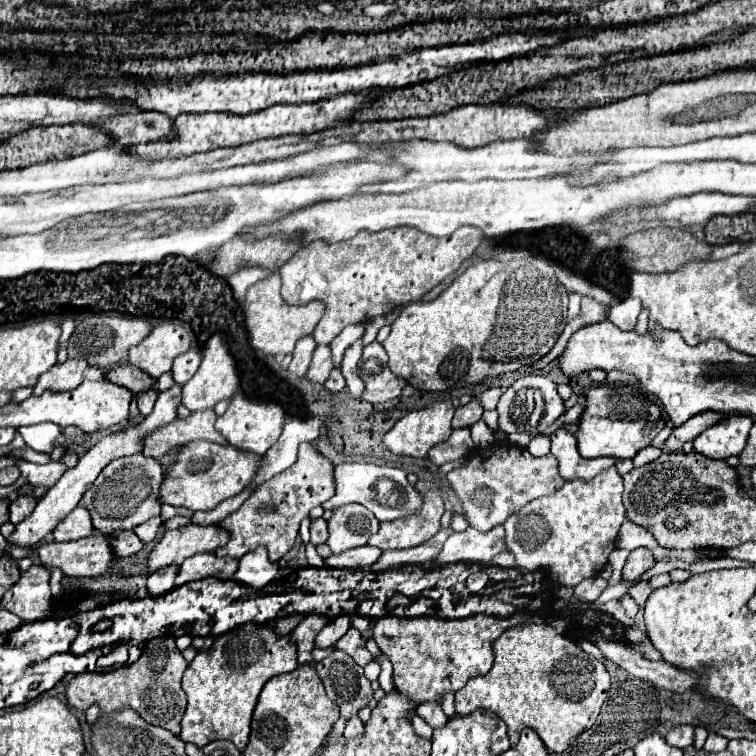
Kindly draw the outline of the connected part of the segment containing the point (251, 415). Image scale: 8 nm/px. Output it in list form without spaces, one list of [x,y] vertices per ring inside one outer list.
[[[235,394],[229,400],[225,414],[217,418],[215,428],[223,438],[227,438],[231,446],[237,446],[255,454],[265,454],[277,442],[283,428],[283,420],[285,420],[283,408],[277,402],[255,402],[245,398],[243,394]]]

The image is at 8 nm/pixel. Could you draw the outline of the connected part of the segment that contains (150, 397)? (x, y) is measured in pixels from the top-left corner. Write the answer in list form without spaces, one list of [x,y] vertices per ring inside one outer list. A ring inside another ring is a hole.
[[[147,390],[147,392],[139,394],[137,402],[139,402],[139,412],[141,412],[141,416],[151,414],[151,410],[155,408],[155,398],[157,398],[157,392],[155,392],[155,390]]]

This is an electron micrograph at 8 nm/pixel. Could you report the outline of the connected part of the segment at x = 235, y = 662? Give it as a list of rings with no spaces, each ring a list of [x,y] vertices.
[[[243,624],[219,638],[215,638],[213,646],[209,650],[201,650],[197,652],[197,656],[193,658],[193,662],[187,666],[185,674],[183,674],[183,690],[187,694],[187,710],[183,714],[181,720],[181,738],[185,742],[197,744],[199,748],[205,746],[211,740],[231,740],[239,750],[247,748],[249,742],[249,732],[251,732],[251,716],[253,716],[253,708],[257,704],[259,692],[263,688],[263,684],[277,676],[277,674],[285,674],[295,670],[297,666],[297,648],[295,644],[289,642],[289,636],[275,636],[271,624]]]

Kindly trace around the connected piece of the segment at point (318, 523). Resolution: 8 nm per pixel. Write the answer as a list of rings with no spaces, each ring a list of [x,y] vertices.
[[[315,518],[311,522],[311,542],[317,546],[317,544],[323,544],[327,540],[327,522],[325,518]]]

